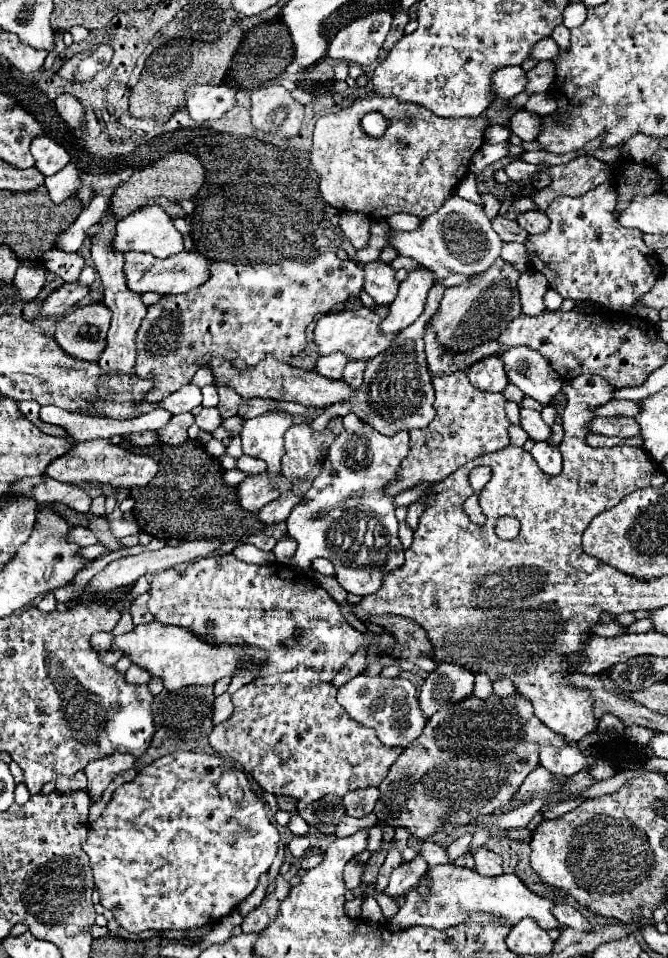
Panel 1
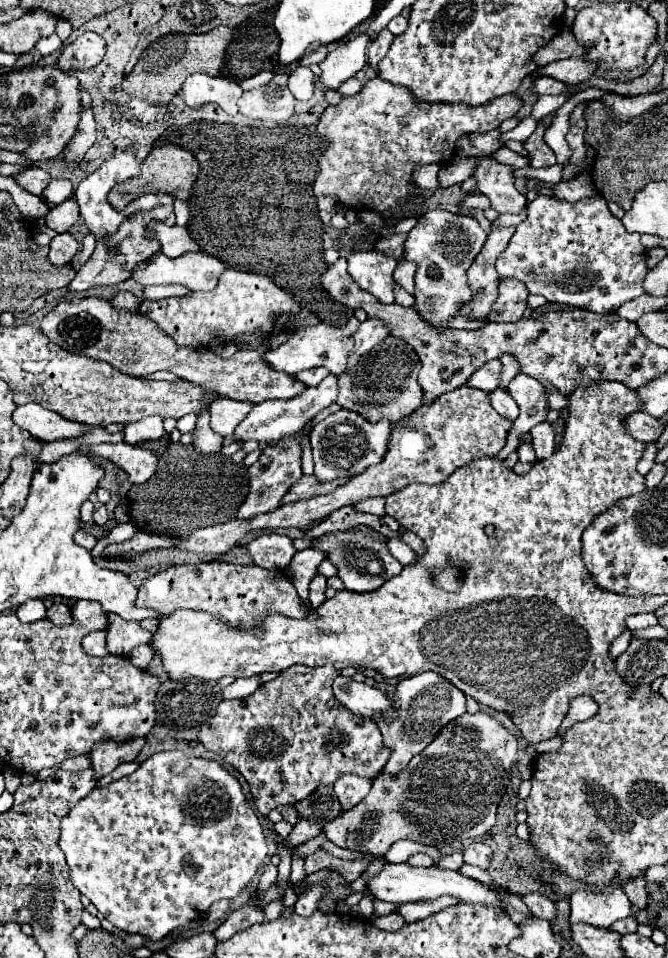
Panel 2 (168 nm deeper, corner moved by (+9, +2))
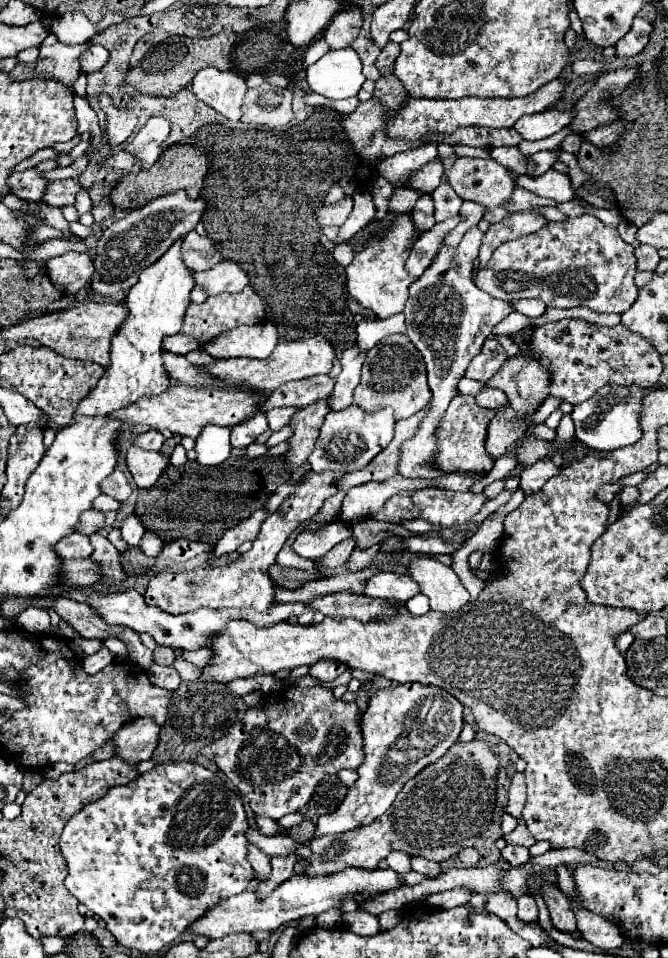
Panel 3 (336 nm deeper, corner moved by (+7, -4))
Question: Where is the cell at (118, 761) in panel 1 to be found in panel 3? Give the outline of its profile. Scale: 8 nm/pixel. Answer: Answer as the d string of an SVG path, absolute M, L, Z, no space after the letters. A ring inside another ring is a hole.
M151 717L127 721L113 735L113 741L117 745L115 755L131 763L151 759L159 741L159 731L161 731L161 725L157 725Z

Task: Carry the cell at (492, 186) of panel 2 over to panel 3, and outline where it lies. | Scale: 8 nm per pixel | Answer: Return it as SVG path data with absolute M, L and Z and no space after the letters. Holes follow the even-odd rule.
M459 157L445 177L461 199L475 201L487 209L501 207L515 187L509 171L489 157Z

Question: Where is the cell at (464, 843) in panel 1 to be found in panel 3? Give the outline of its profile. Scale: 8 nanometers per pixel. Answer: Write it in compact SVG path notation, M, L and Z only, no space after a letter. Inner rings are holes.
M393 851L387 857L387 867L397 873L407 873L407 871L411 871L409 859L411 859L411 855L407 855L405 851Z

